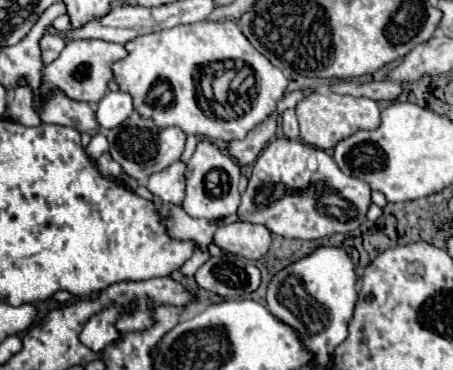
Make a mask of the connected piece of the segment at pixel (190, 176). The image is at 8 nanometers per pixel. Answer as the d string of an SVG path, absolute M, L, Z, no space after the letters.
M199 139L197 149L189 159L187 171L185 171L185 181L187 181L185 201L183 201L185 213L199 219L217 219L217 217L227 217L237 213L239 177L241 177L239 163L225 149L219 149L209 139Z

